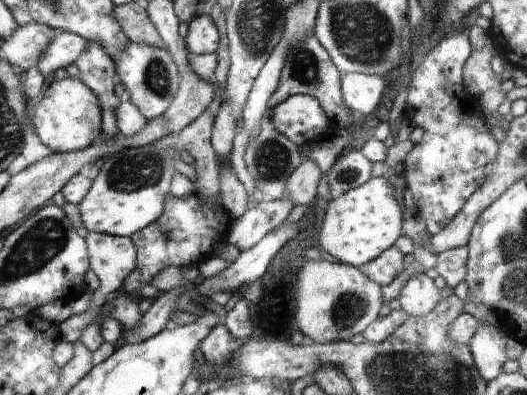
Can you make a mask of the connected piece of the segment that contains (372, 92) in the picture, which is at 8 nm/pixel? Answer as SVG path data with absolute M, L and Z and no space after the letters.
M361 73L341 76L341 92L345 105L356 113L366 116L372 113L388 90L387 80Z

